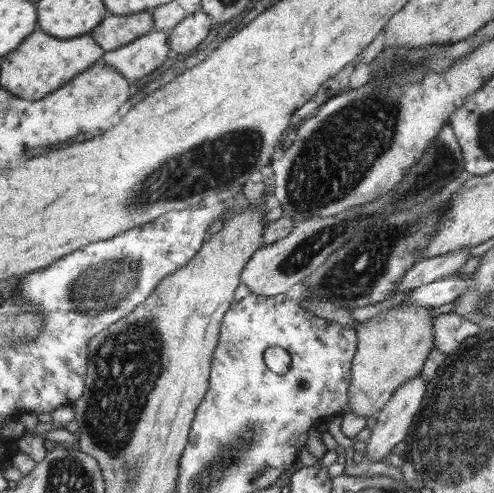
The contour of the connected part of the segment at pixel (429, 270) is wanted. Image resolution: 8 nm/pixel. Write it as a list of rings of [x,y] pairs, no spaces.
[[[462,248],[462,250],[450,252],[450,254],[440,254],[440,256],[434,256],[434,258],[420,258],[406,272],[404,278],[400,281],[400,285],[394,286],[392,296],[454,275],[466,263],[468,258],[470,258],[470,248]]]

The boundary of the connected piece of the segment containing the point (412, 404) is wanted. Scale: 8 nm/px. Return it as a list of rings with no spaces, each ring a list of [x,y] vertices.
[[[420,376],[406,380],[376,414],[376,426],[366,443],[365,457],[370,462],[383,462],[392,453],[392,449],[406,439],[427,385],[428,382]]]

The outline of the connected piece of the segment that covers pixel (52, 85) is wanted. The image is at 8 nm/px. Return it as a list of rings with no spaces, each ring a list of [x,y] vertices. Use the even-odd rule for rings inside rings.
[[[41,28],[32,33],[20,48],[5,57],[2,86],[19,97],[28,98],[31,101],[42,100],[91,69],[106,54],[107,50],[100,46],[94,34],[63,39]]]

